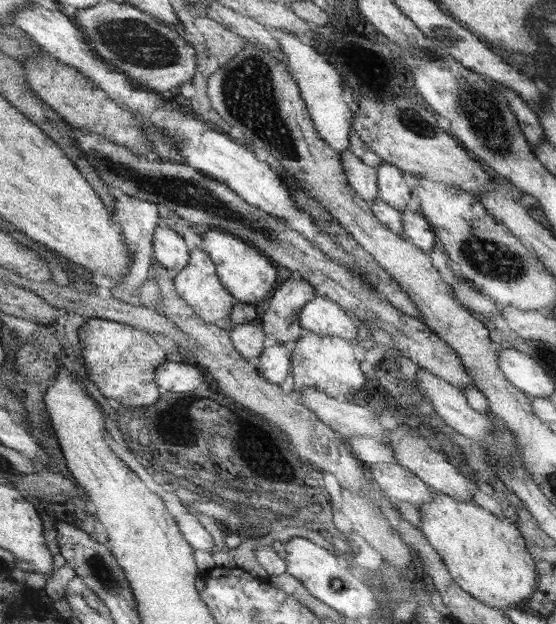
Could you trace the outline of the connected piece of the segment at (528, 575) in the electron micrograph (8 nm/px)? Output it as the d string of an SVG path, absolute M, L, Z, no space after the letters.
M435 492L433 501L417 507L420 509L420 529L432 543L432 547L441 555L443 562L450 569L455 581L479 601L491 607L525 606L527 600L538 587L538 568L531 556L526 539L518 524L492 515L487 510L471 501L459 501L450 495Z

